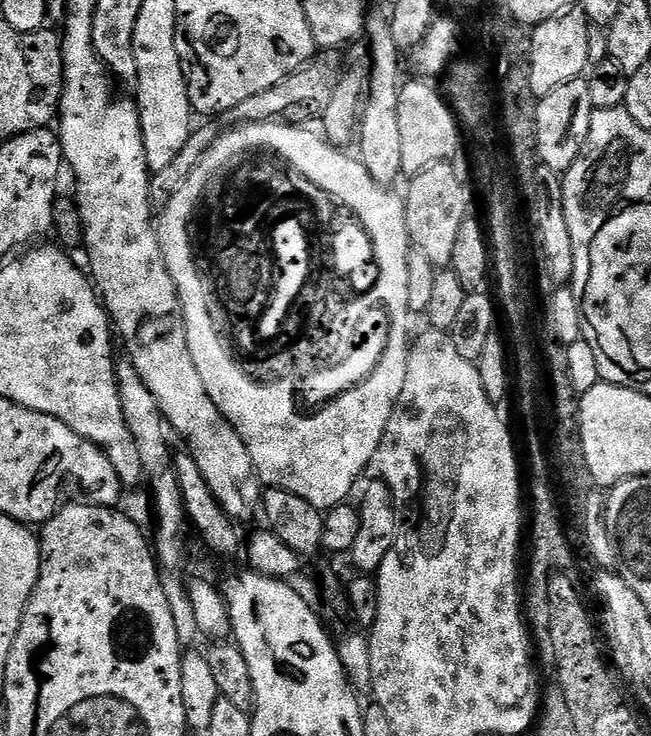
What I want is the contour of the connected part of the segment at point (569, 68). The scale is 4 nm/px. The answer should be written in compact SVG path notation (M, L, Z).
M569 10L561 12L559 16L551 16L549 20L543 20L531 29L533 46L529 56L529 80L533 94L538 98L550 94L550 90L558 90L558 86L566 86L566 82L581 79L589 71L589 23L588 15L584 11Z

